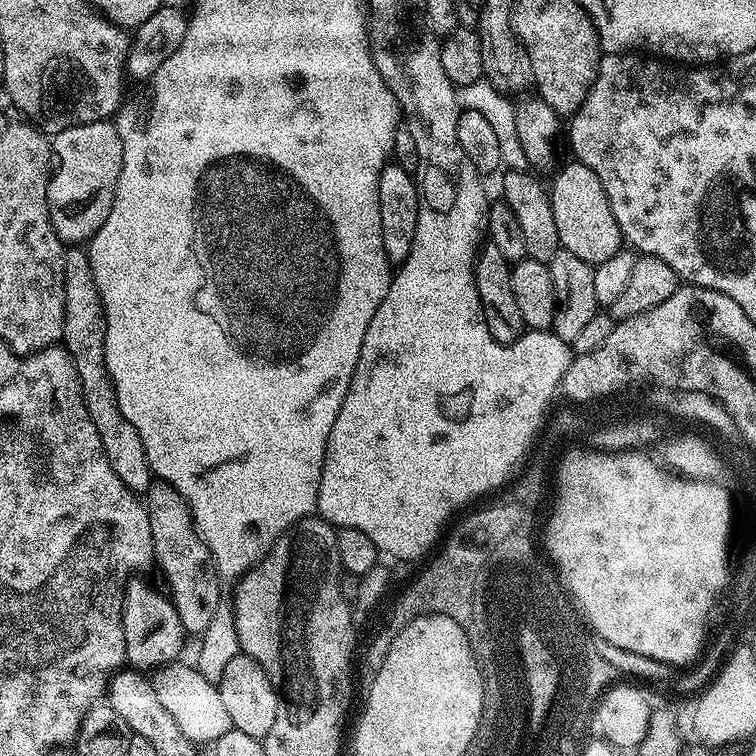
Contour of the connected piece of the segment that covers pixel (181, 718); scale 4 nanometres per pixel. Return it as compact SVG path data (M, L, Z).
M184 663L163 664L151 673L150 679L162 707L174 717L174 722L178 722L182 734L186 734L186 738L190 738L193 745L211 745L232 728L230 714L226 714L219 687L202 678L200 671L191 663Z

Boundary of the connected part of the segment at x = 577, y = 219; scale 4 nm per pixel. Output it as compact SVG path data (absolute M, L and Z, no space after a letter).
M571 163L553 178L552 184L550 180L554 222L558 226L561 249L595 266L622 251L620 227L614 218L614 210L610 210L610 198L606 198L606 190L602 190L602 182L598 182L598 174L594 174L590 166Z

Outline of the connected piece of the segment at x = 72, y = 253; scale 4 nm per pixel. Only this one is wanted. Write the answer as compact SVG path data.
M68 246L64 249L64 338L62 347L74 362L74 370L78 376L82 398L86 402L86 410L90 414L90 422L94 422L98 430L98 438L102 442L102 450L118 478L131 492L147 493L154 483L154 477L146 450L142 446L142 438L138 438L138 430L126 422L122 410L118 406L116 391L106 366L106 346L104 345L104 307L100 301L100 291L94 282L94 270L90 270L90 258L87 251L80 246Z

